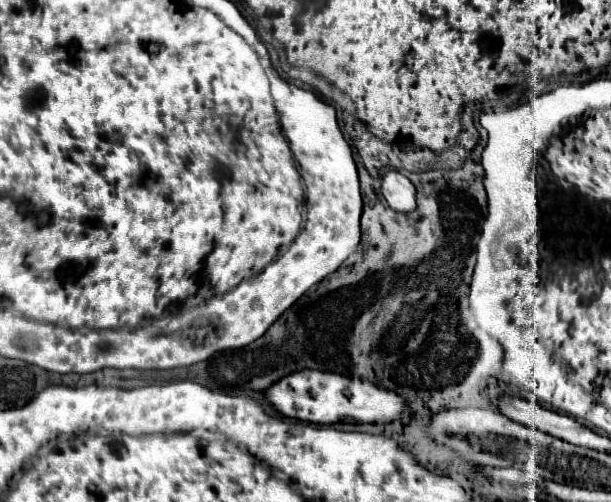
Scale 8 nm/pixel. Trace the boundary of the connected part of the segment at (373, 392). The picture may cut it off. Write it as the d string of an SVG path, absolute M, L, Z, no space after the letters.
M302 370L284 376L280 382L264 390L266 400L276 412L288 418L314 422L314 424L334 424L334 422L392 422L406 414L406 404L394 392L378 388L356 376L340 376L336 372Z

